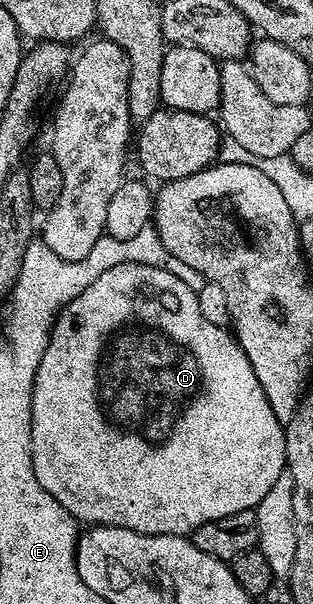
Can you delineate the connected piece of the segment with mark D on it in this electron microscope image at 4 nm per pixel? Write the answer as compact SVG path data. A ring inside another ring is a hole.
M122 264L121 266L113 266L113 270L105 270L105 274L101 274L101 278L94 280L93 286L81 290L81 294L77 294L77 298L73 298L73 302L65 305L55 320L55 325L51 328L49 346L45 346L45 358L41 358L41 366L37 366L35 385L31 395L31 461L33 462L33 474L37 474L37 482L41 482L43 489L49 494L53 494L53 498L57 502L61 502L61 506L65 506L65 510L69 510L69 514L74 516L76 521L87 526L108 524L114 528L124 528L150 536L187 536L195 532L197 526L201 526L205 522L213 522L217 518L225 518L229 514L250 512L255 509L261 502L261 498L265 498L269 486L273 486L273 482L277 482L279 475L286 469L285 438L287 433L284 424L279 421L277 414L273 414L273 406L269 406L269 398L265 398L265 390L261 390L261 382L257 382L257 374L253 374L253 366L249 366L249 358L245 358L245 350L241 350L239 341L227 328L213 326L213 322L207 321L201 315L201 306L197 306L195 294L193 290L189 290L189 286L185 286L185 282L181 282L181 278L169 274L169 270L157 266ZM123 412L127 412L129 423L139 424L139 432L144 437L138 436L135 432L123 432Z

